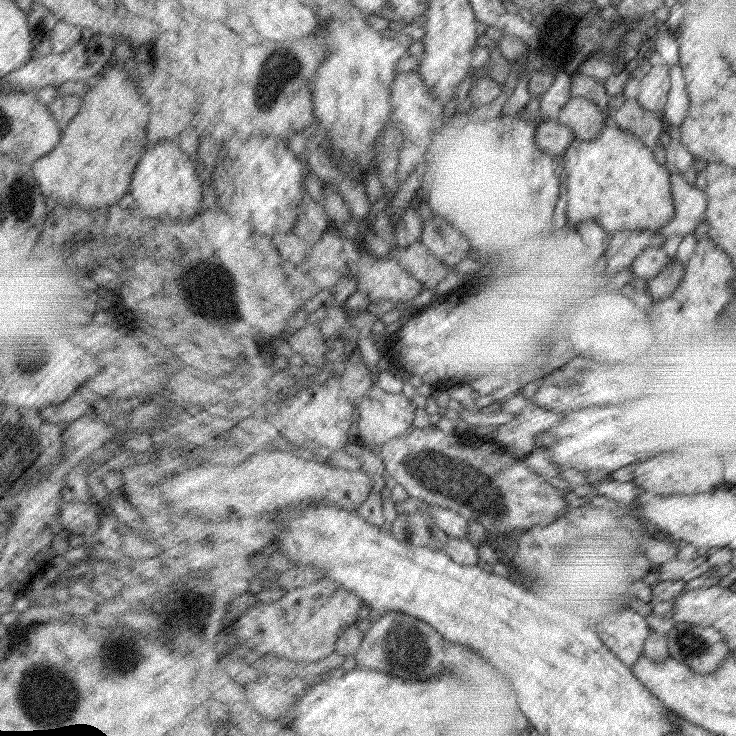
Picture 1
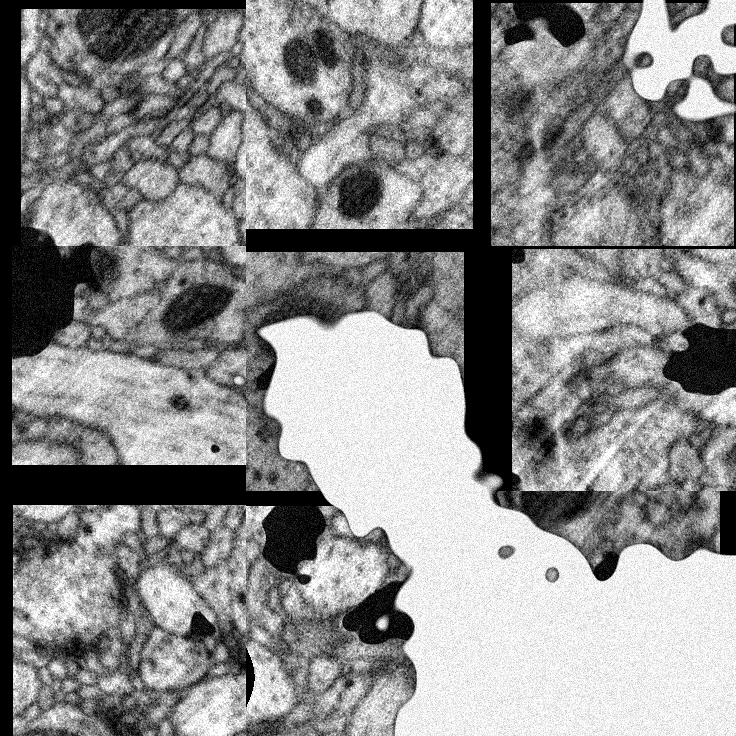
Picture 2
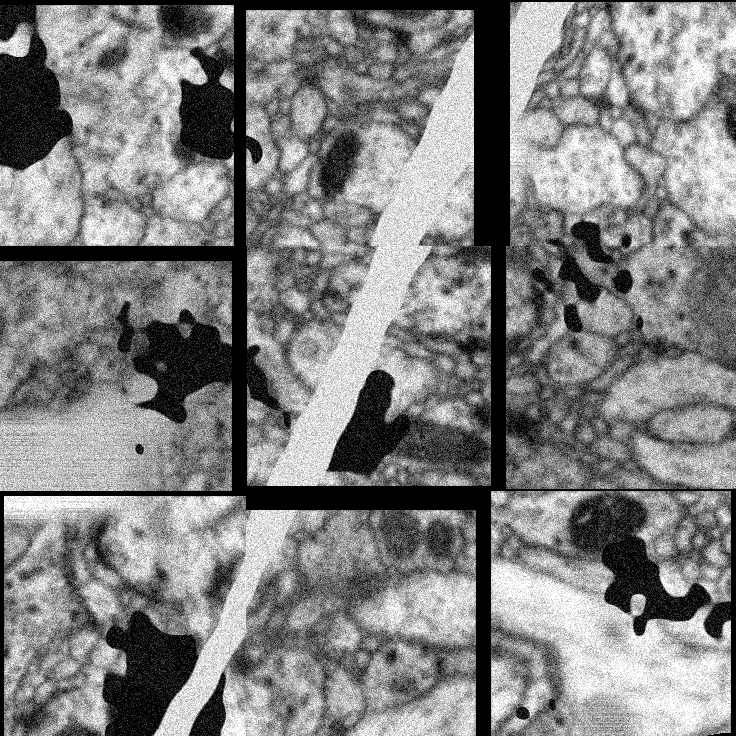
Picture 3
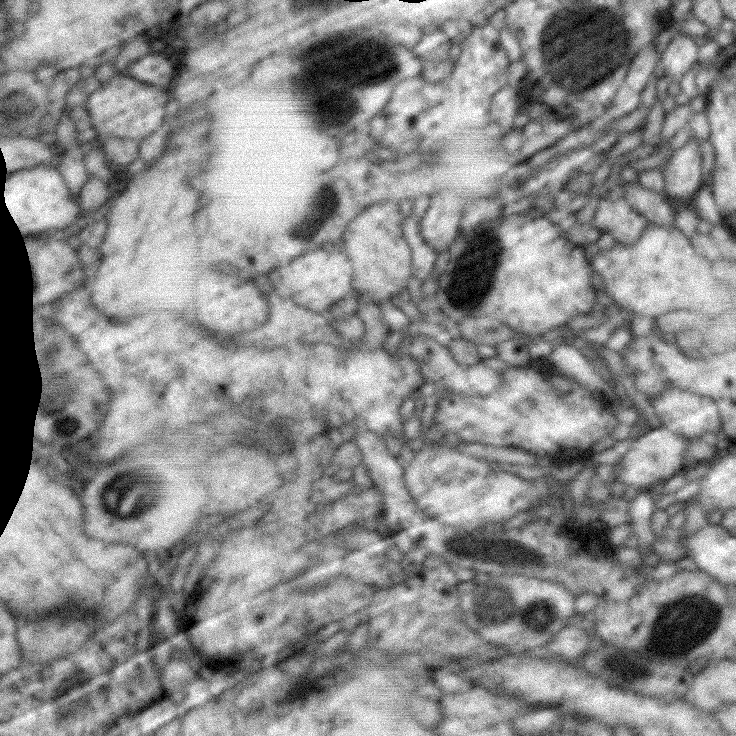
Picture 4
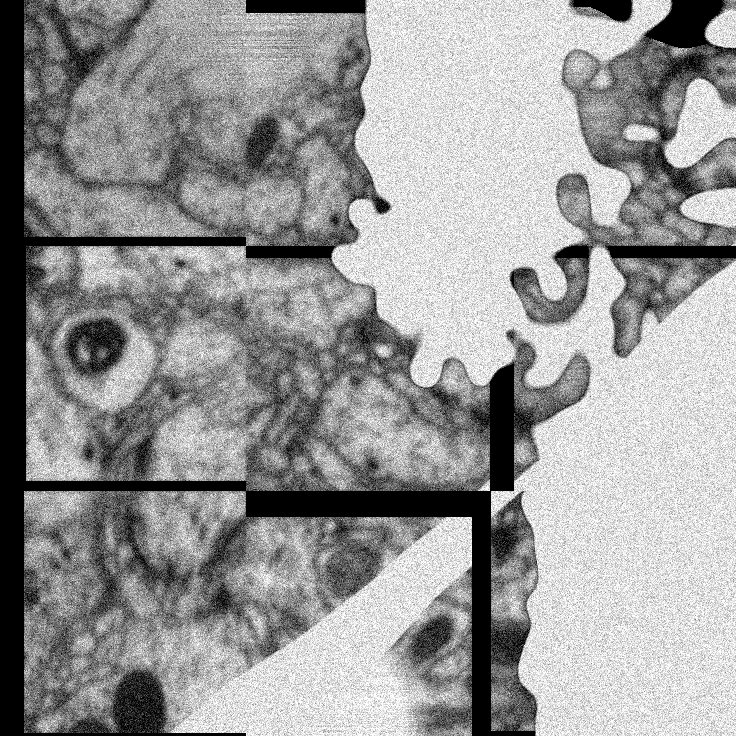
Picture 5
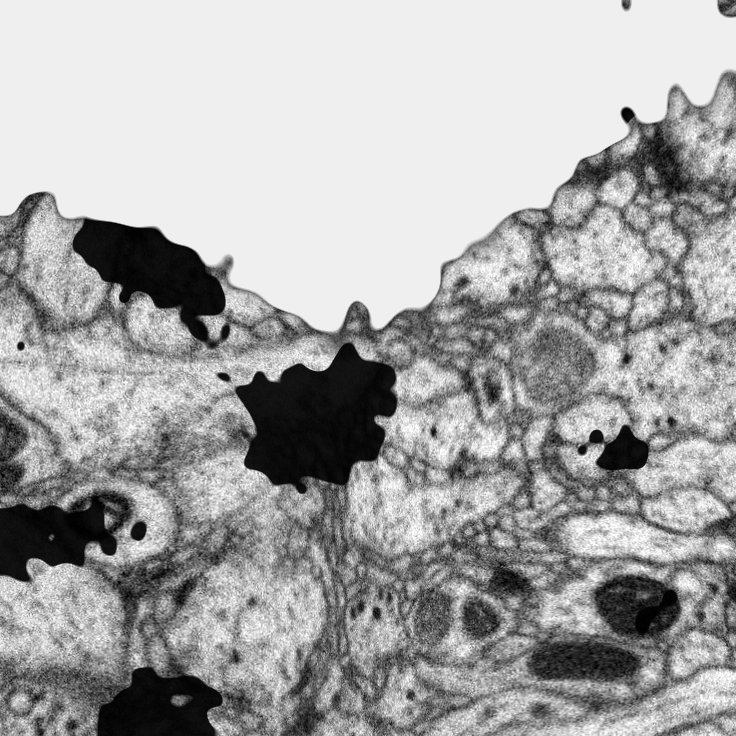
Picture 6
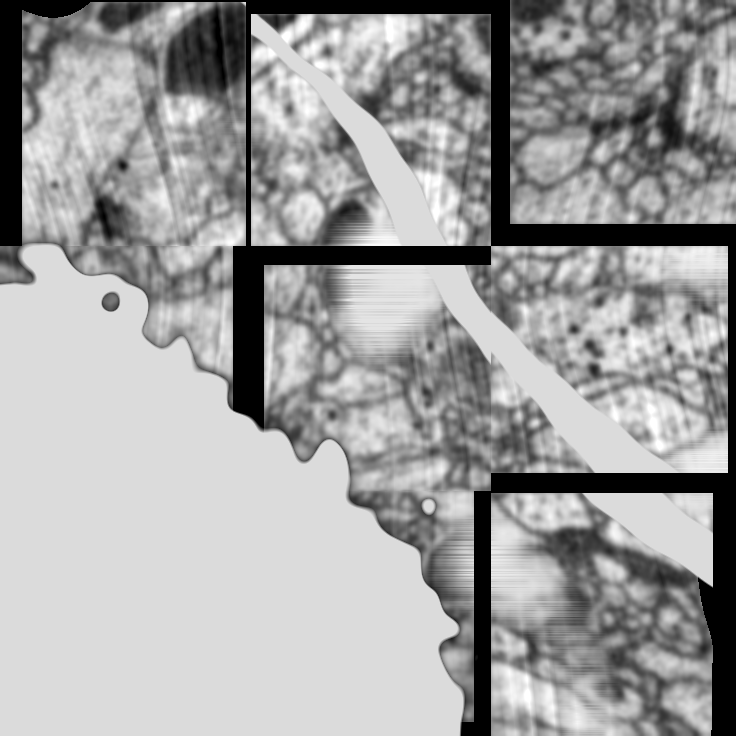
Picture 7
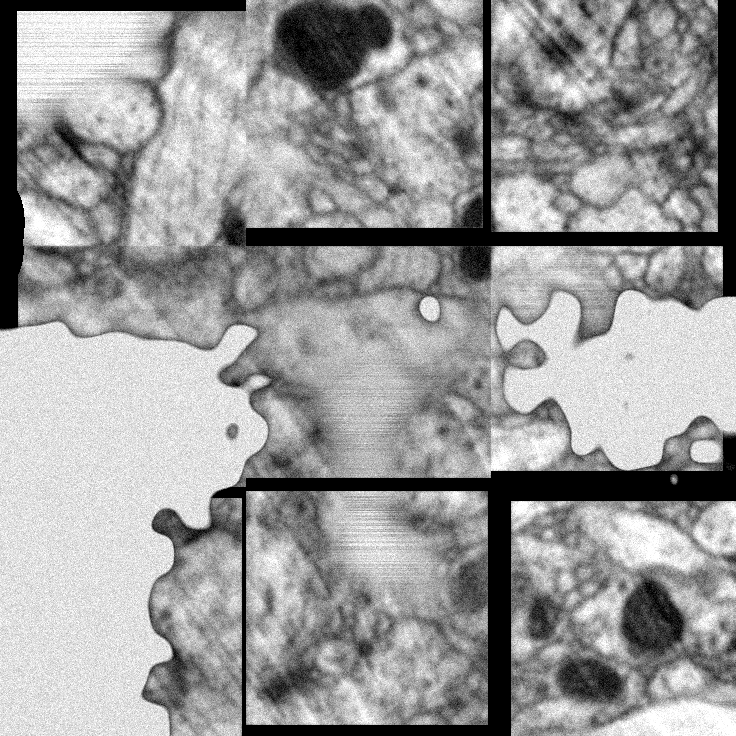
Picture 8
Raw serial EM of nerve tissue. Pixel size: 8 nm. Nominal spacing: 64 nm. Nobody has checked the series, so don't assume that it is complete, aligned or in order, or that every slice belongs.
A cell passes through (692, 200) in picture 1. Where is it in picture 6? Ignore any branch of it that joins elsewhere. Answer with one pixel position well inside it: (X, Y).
(662, 236)

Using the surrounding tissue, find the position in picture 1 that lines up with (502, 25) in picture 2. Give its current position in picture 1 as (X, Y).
(202, 185)

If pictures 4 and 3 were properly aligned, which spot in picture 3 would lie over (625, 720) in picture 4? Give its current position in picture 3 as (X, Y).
(556, 622)

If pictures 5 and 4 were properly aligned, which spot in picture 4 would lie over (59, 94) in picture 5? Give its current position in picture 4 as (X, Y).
(99, 212)

